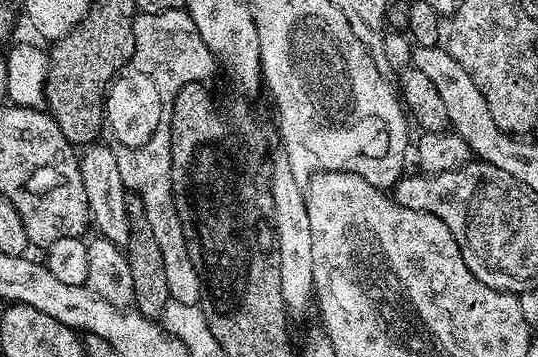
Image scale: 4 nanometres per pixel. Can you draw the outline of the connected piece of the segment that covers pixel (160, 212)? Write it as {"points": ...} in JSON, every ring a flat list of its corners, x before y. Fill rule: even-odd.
{"points":[[179,89,167,90,161,98,159,118,143,136,137,136,137,144,129,150,119,150,121,165,119,174,123,178,126,189,132,195,143,198,143,210,147,210,147,222,151,222,151,230,162,246,165,246,164,269,167,273,167,286,170,299,184,305,198,305,201,298,201,279,194,270,189,252,185,248,183,226,179,222,179,214,175,210,173,191,171,190,171,110]]}

